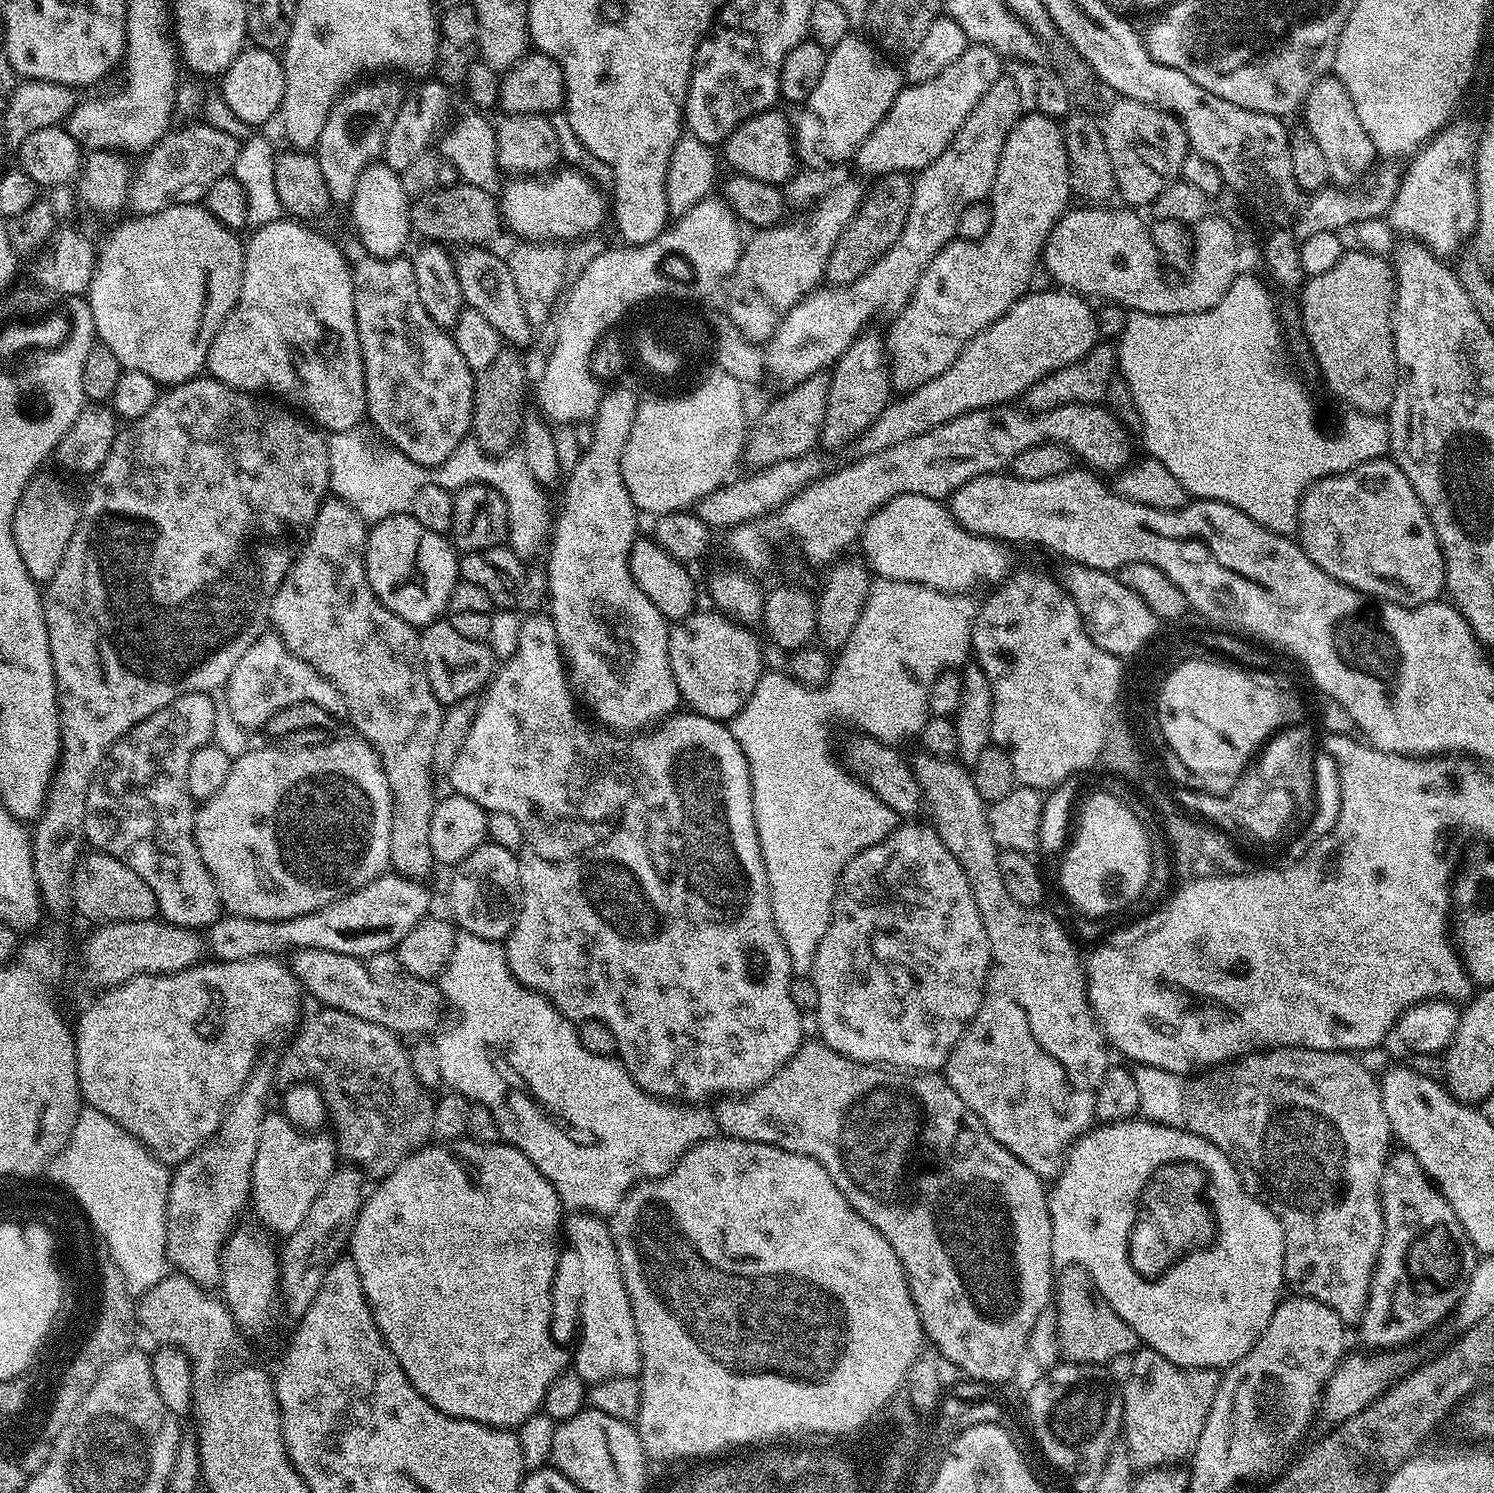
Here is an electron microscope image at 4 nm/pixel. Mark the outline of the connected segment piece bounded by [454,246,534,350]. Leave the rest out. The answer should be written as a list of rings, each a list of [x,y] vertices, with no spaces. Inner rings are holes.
[[[464,246],[455,253],[456,273],[460,289],[464,295],[464,303],[467,307],[478,310],[487,321],[498,330],[503,343],[513,349],[524,350],[534,340],[534,325],[526,318],[526,310],[522,310],[522,298],[518,298],[518,286],[514,286],[514,274],[510,274],[510,266],[503,255],[495,256],[493,249],[488,246]]]

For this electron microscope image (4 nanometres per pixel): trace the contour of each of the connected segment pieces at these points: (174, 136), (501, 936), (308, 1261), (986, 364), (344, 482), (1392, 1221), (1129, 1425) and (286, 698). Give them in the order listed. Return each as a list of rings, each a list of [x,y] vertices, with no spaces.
[[[199,122],[192,126],[186,126],[180,130],[173,129],[161,138],[155,146],[143,155],[144,159],[139,168],[135,169],[133,178],[129,184],[128,204],[137,215],[158,213],[162,209],[169,208],[172,204],[195,204],[203,201],[206,191],[220,177],[229,175],[235,163],[236,156],[241,148],[239,137],[230,135],[205,122]]]
[[[485,842],[478,845],[463,862],[455,865],[453,872],[456,873],[448,888],[451,919],[463,931],[478,938],[501,942],[507,940],[516,924],[516,913],[521,905],[520,862],[517,853],[506,850],[506,846]]]
[[[340,1166],[332,1173],[331,1178],[322,1186],[322,1194],[314,1198],[310,1210],[306,1210],[306,1218],[302,1218],[302,1226],[286,1237],[282,1244],[280,1261],[280,1286],[278,1296],[288,1303],[288,1312],[293,1318],[306,1314],[310,1302],[314,1302],[314,1294],[322,1287],[322,1278],[326,1278],[326,1270],[345,1255],[352,1238],[352,1228],[356,1224],[356,1216],[364,1204],[366,1195],[366,1177],[355,1166]]]
[[[1056,286],[1049,292],[1036,291],[1029,291],[1002,318],[978,333],[942,374],[888,403],[854,441],[855,455],[885,452],[890,446],[898,446],[898,442],[906,442],[906,438],[918,438],[918,434],[926,434],[926,430],[934,430],[934,426],[942,426],[967,412],[1007,405],[1015,401],[1015,396],[1023,397],[1030,386],[1054,370],[1082,359],[1098,343],[1096,312],[1088,305],[1091,303]]]
[[[360,430],[333,432],[327,437],[327,442],[330,458],[328,487],[331,495],[349,504],[365,522],[385,520],[397,516],[399,512],[408,512],[414,494],[418,494],[418,490],[427,484],[437,484],[449,490],[471,484],[488,484],[498,490],[506,502],[509,517],[514,521],[514,547],[520,560],[531,562],[540,551],[540,555],[545,551],[549,543],[554,516],[551,511],[548,513],[545,489],[534,478],[534,474],[530,474],[526,462],[519,455],[488,455],[477,439],[469,438],[437,468],[423,468],[394,447],[379,448],[371,444]]]
[[[1406,1150],[1399,1151],[1393,1151],[1389,1155],[1388,1161],[1384,1164],[1384,1173],[1380,1179],[1380,1209],[1384,1215],[1384,1233],[1382,1234],[1380,1253],[1376,1259],[1376,1268],[1372,1271],[1368,1301],[1358,1325],[1360,1336],[1364,1339],[1365,1345],[1363,1344],[1363,1347],[1368,1350],[1396,1350],[1401,1346],[1411,1345],[1408,1344],[1411,1340],[1418,1339],[1423,1332],[1430,1331],[1435,1324],[1440,1324],[1443,1320],[1445,1323],[1451,1317],[1452,1313],[1456,1311],[1456,1303],[1462,1298],[1462,1294],[1470,1282],[1470,1274],[1474,1270],[1478,1259],[1478,1253],[1473,1248],[1466,1230],[1462,1230],[1462,1222],[1458,1222],[1458,1214],[1454,1214],[1454,1210],[1450,1210],[1450,1202],[1446,1202],[1446,1198],[1442,1198],[1442,1194],[1436,1189],[1436,1185],[1429,1180],[1428,1175],[1422,1170],[1419,1162]]]
[[[1147,1346],[1137,1347],[1136,1351],[1131,1353],[1131,1360],[1132,1369],[1128,1372],[1128,1381],[1122,1384],[1122,1444],[1128,1449],[1129,1458],[1140,1470],[1167,1468],[1187,1461],[1196,1448],[1198,1438],[1202,1438],[1202,1426],[1206,1426],[1206,1418],[1214,1406],[1214,1394],[1218,1394],[1221,1373],[1215,1368],[1180,1368]]]
[[[265,631],[238,658],[238,666],[230,670],[230,678],[222,689],[222,695],[228,702],[226,710],[238,722],[249,730],[263,729],[278,710],[286,706],[294,706],[294,702],[314,702],[314,706],[322,706],[334,718],[344,718],[348,715],[346,698],[342,698],[342,690],[334,686],[310,662],[295,656],[284,644],[283,638],[275,631]]]

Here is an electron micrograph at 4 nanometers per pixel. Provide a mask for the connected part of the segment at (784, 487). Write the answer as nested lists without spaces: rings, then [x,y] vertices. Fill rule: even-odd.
[[[813,450],[802,454],[793,460],[783,460],[777,464],[772,464],[768,468],[761,468],[753,471],[753,476],[748,476],[745,480],[733,478],[718,490],[706,494],[694,506],[694,511],[706,526],[713,530],[731,530],[739,524],[748,524],[751,520],[758,520],[766,516],[773,515],[790,498],[797,496],[806,486],[810,486],[814,481],[825,475],[824,460],[819,456],[819,451]]]

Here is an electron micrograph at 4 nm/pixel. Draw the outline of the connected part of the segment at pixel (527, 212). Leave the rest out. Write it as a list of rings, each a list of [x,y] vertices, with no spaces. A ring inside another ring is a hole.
[[[561,167],[551,174],[541,175],[539,178],[512,178],[504,188],[504,193],[499,193],[498,203],[502,224],[524,242],[573,242],[584,237],[591,237],[599,233],[603,226],[604,219],[607,221],[610,216],[610,204],[600,193],[600,188],[588,176],[575,172],[572,168]]]

